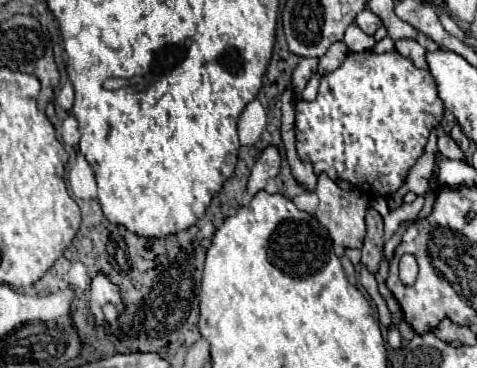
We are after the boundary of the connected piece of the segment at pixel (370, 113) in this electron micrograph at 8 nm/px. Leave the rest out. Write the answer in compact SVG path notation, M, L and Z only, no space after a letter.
M373 50L349 52L345 62L321 78L319 94L313 102L297 102L297 156L309 162L315 174L327 172L333 182L345 180L353 188L367 194L367 198L393 196L405 182L407 172L425 152L425 144L433 128L443 120L443 104L427 70L417 68L399 52L375 54Z

